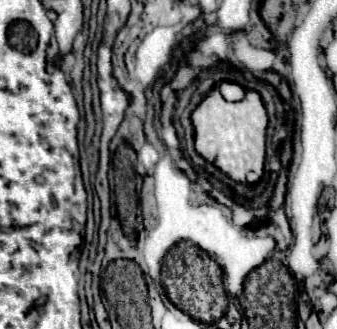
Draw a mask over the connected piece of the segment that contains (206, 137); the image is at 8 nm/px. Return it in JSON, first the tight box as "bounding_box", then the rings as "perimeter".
{"bounding_box":[192,86,268,184],"perimeter":[[[214,86],[194,108],[192,126],[194,126],[196,152],[202,158],[218,166],[224,174],[228,174],[236,182],[252,184],[260,180],[264,170],[264,156],[266,156],[268,114],[256,90],[248,90],[244,100],[240,102],[226,102],[220,96],[218,86]]]}

